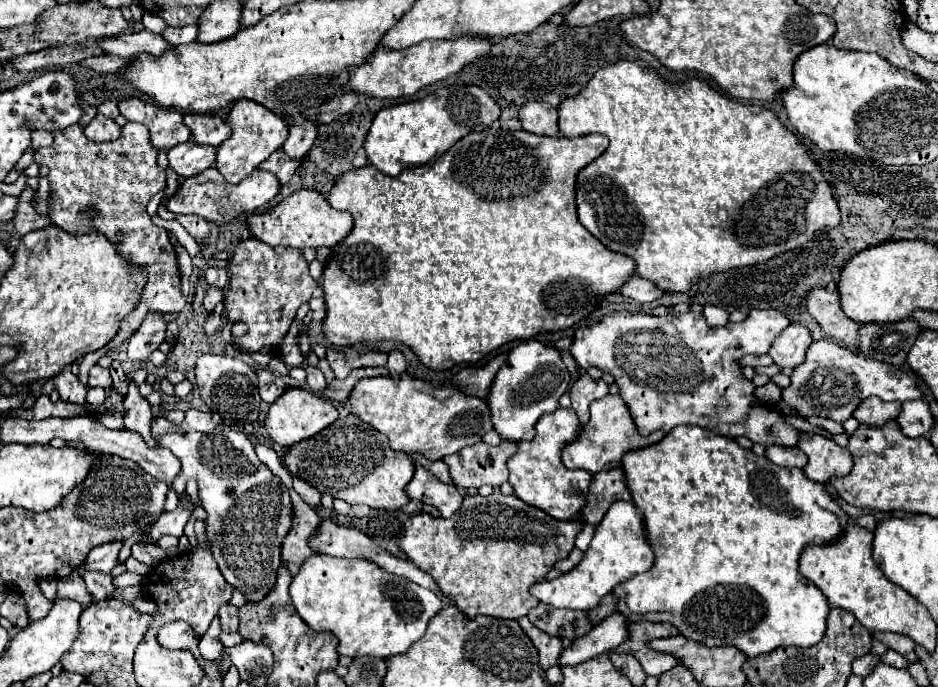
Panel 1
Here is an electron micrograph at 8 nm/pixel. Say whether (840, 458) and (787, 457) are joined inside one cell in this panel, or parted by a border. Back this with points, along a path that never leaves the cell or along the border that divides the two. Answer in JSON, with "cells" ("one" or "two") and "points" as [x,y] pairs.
{"cells":"two","points":[[797,446],[804,452],[804,455],[806,455],[807,457],[807,463],[804,465],[804,468],[802,469]]}

